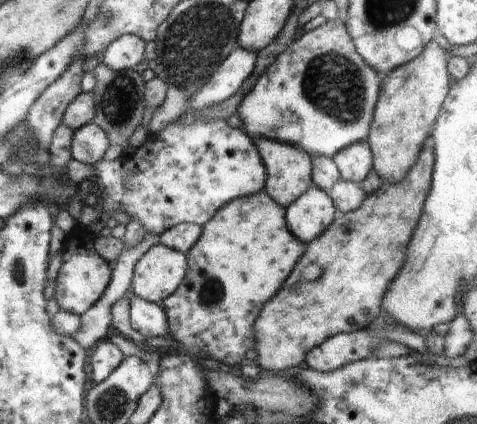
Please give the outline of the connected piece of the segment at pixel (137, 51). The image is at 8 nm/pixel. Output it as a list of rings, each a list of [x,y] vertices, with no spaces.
[[[121,36],[103,51],[103,63],[116,72],[140,69],[146,63],[144,45],[137,36]]]

